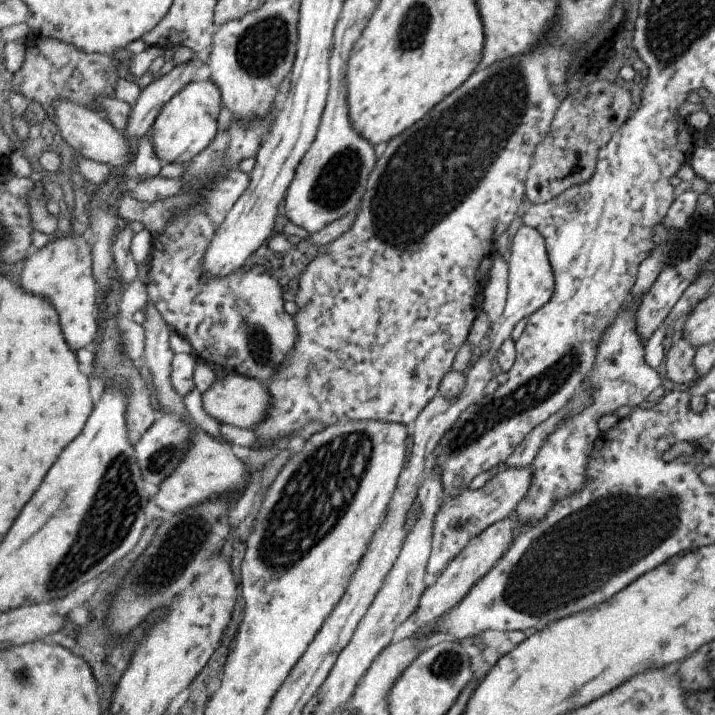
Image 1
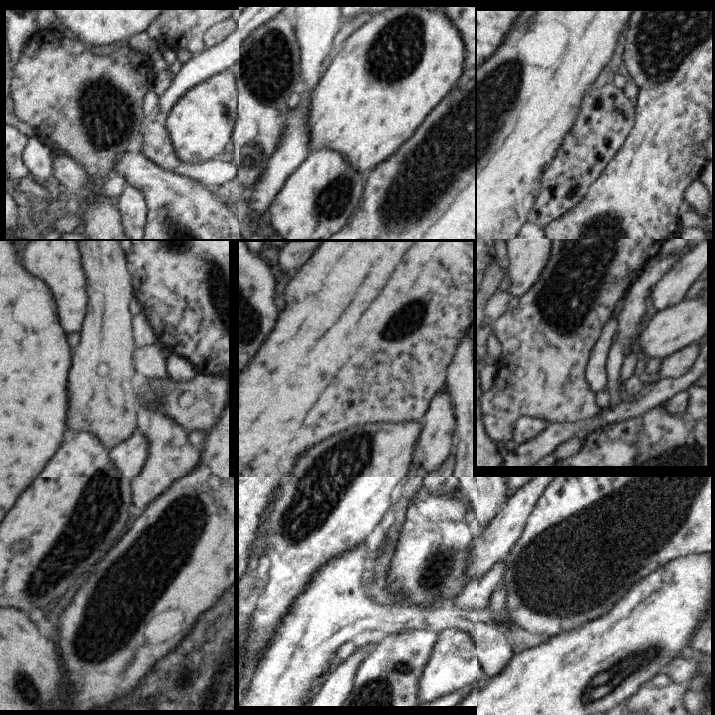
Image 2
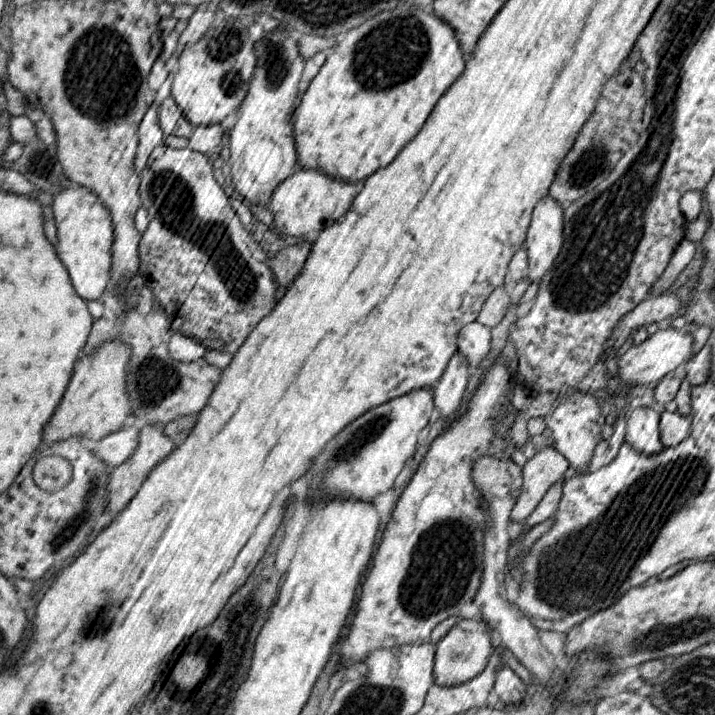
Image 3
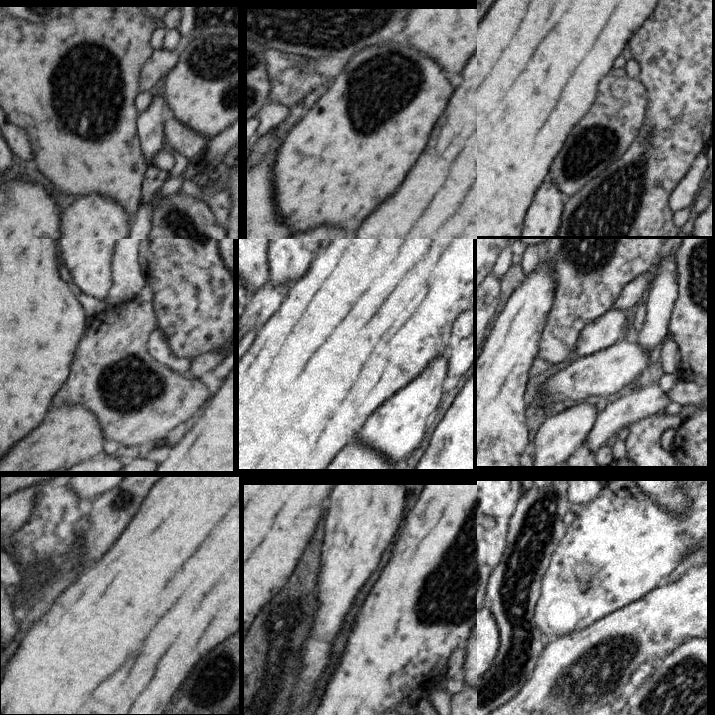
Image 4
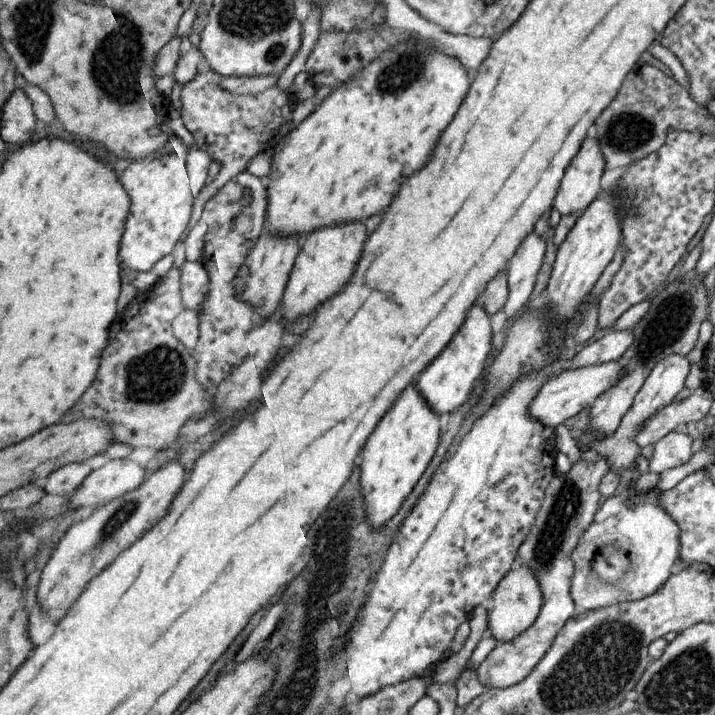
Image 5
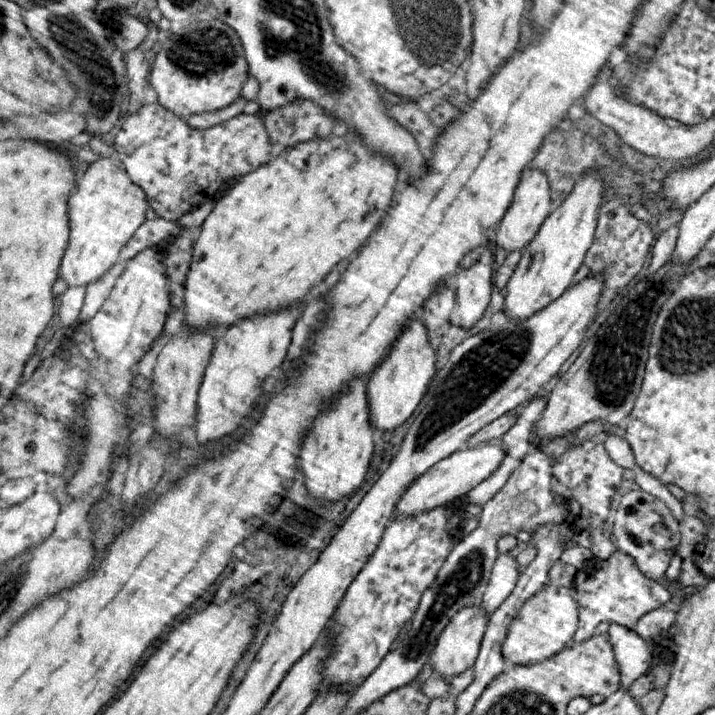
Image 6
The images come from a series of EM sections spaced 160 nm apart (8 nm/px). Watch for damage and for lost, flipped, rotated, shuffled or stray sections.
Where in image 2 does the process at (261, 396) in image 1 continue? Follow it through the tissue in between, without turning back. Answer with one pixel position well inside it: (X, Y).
(197, 406)

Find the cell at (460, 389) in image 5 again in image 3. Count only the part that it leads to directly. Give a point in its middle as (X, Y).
(365, 461)

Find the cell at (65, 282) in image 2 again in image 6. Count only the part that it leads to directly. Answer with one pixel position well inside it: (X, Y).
(110, 206)

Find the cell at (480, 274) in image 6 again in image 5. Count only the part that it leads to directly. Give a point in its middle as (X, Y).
(525, 270)

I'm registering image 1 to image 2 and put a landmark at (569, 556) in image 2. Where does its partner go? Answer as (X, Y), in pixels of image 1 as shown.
(573, 557)

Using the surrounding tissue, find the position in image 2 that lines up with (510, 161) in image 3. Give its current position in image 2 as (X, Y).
(501, 178)

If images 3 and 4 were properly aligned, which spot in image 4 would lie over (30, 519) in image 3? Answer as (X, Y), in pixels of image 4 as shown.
(36, 538)

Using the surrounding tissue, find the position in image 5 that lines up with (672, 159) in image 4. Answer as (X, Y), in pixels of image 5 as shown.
(705, 147)

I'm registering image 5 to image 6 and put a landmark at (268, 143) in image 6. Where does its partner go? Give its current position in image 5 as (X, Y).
(326, 96)

